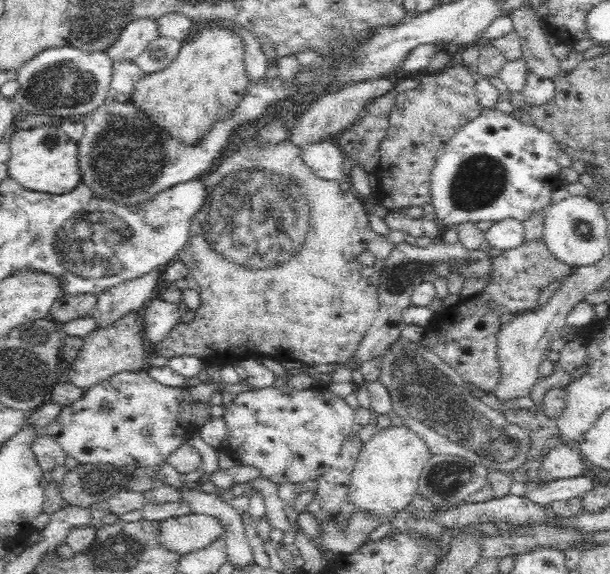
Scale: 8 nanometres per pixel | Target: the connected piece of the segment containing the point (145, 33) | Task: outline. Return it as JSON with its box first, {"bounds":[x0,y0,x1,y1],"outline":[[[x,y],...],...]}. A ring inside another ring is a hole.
{"bounds":[105,18,159,61],"outline":[[[151,18],[133,19],[119,34],[119,38],[105,50],[111,60],[134,61],[149,46],[152,40],[159,37],[159,25]]]}

